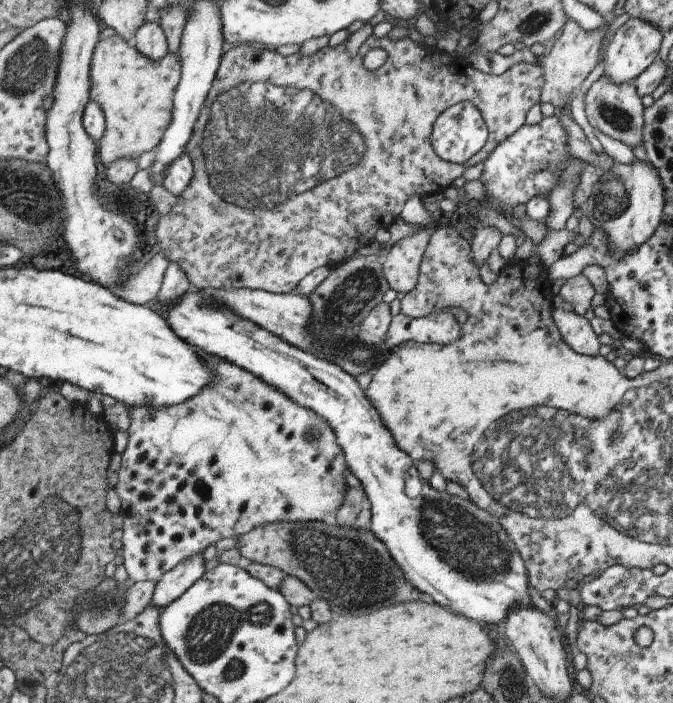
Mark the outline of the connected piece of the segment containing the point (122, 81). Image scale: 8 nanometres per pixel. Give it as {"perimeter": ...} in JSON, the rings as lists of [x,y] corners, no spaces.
{"perimeter":[[[123,36],[103,38],[95,50],[93,66],[91,66],[91,82],[93,82],[93,100],[99,102],[107,116],[107,132],[99,142],[99,162],[103,168],[119,162],[121,158],[139,158],[147,150],[159,146],[167,136],[167,130],[175,118],[175,98],[183,80],[183,58],[181,54],[167,54],[163,60],[153,60],[143,54],[137,46],[131,46]]]}

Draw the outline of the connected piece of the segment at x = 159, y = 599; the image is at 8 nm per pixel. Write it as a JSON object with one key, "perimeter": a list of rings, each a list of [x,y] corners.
{"perimeter":[[[197,554],[195,558],[187,558],[175,570],[167,572],[159,580],[151,606],[159,606],[159,608],[167,610],[173,602],[177,602],[191,586],[195,586],[207,574],[205,564],[207,562],[205,562],[203,554]]]}

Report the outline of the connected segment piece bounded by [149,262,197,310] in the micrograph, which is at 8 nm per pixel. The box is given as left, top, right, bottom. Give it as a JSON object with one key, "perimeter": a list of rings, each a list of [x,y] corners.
{"perimeter":[[[173,262],[173,264],[169,264],[169,268],[165,272],[165,278],[163,278],[163,284],[161,284],[161,290],[155,298],[155,302],[149,302],[149,306],[153,310],[161,310],[163,306],[175,304],[187,292],[195,292],[195,290],[197,290],[197,286],[189,280],[187,270],[183,270],[181,264]]]}

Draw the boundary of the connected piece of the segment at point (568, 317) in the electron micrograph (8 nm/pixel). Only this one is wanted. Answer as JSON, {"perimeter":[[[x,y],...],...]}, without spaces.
{"perimeter":[[[559,308],[555,310],[555,326],[559,328],[561,338],[567,342],[567,346],[571,346],[573,352],[597,356],[597,348],[599,348],[597,336],[583,316]]]}

